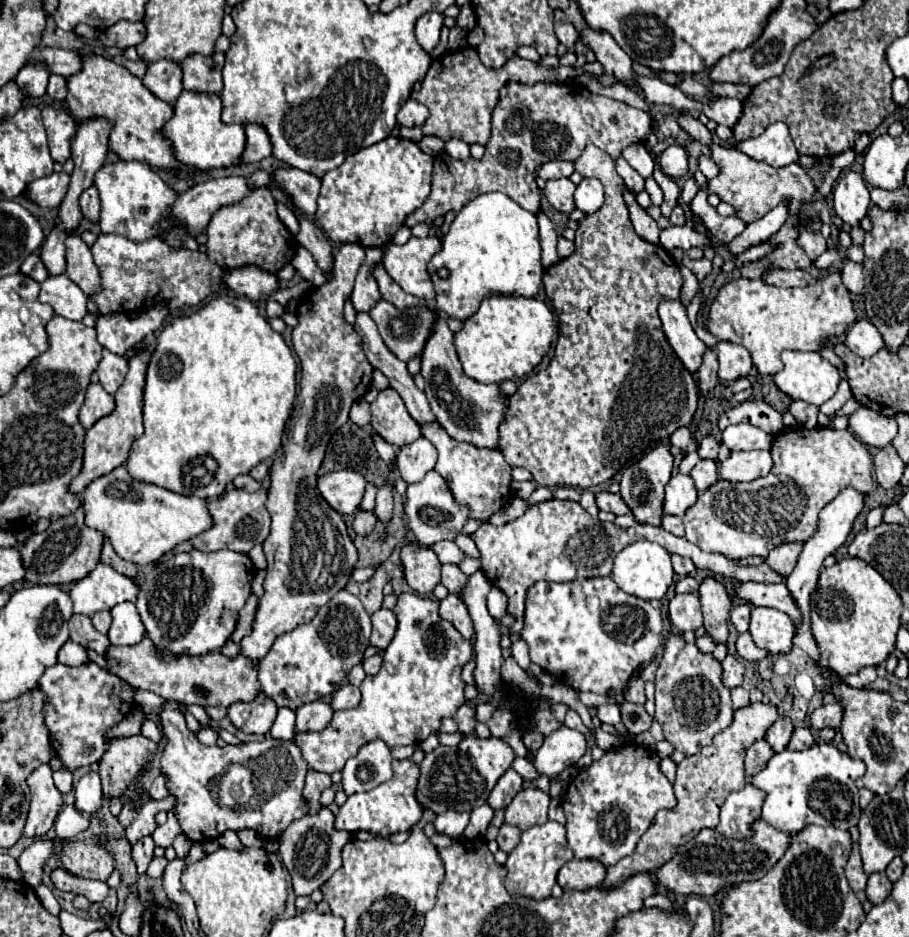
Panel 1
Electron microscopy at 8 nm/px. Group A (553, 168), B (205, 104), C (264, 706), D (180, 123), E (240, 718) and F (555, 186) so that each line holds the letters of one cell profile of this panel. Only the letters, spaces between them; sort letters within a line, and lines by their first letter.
A
B D
C E
F

